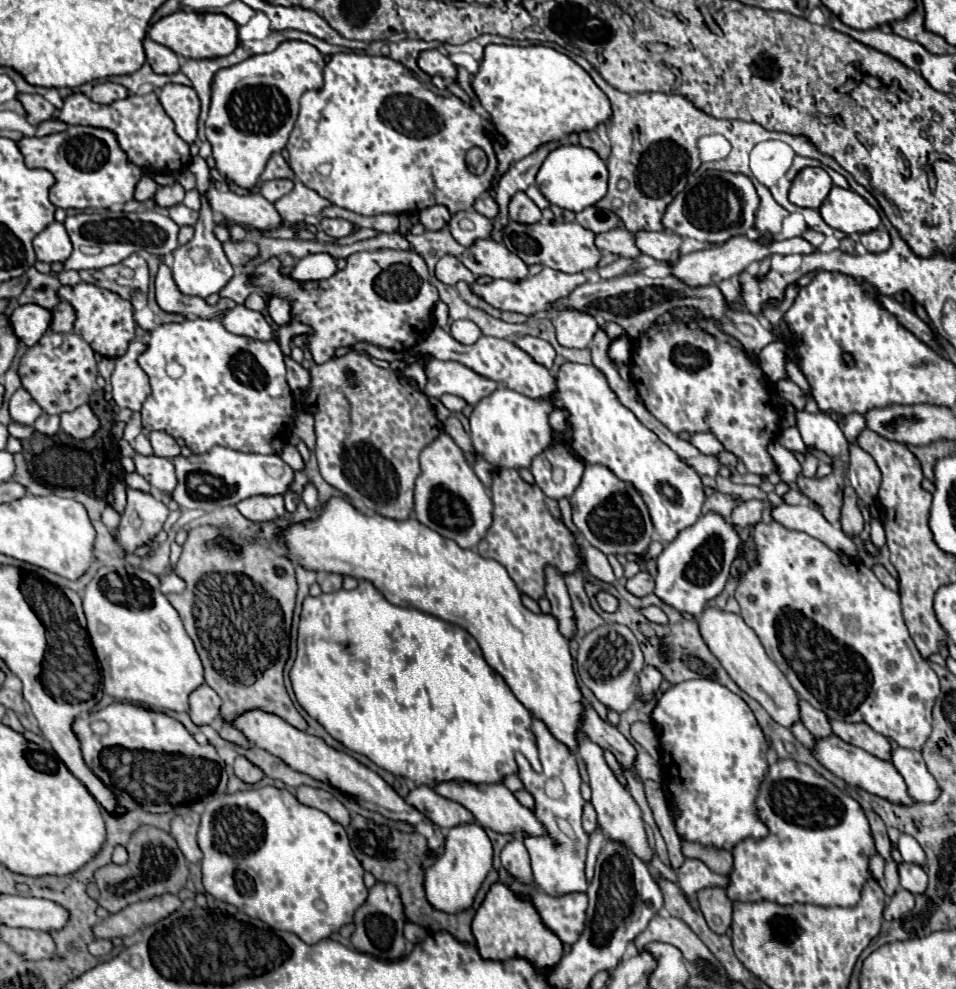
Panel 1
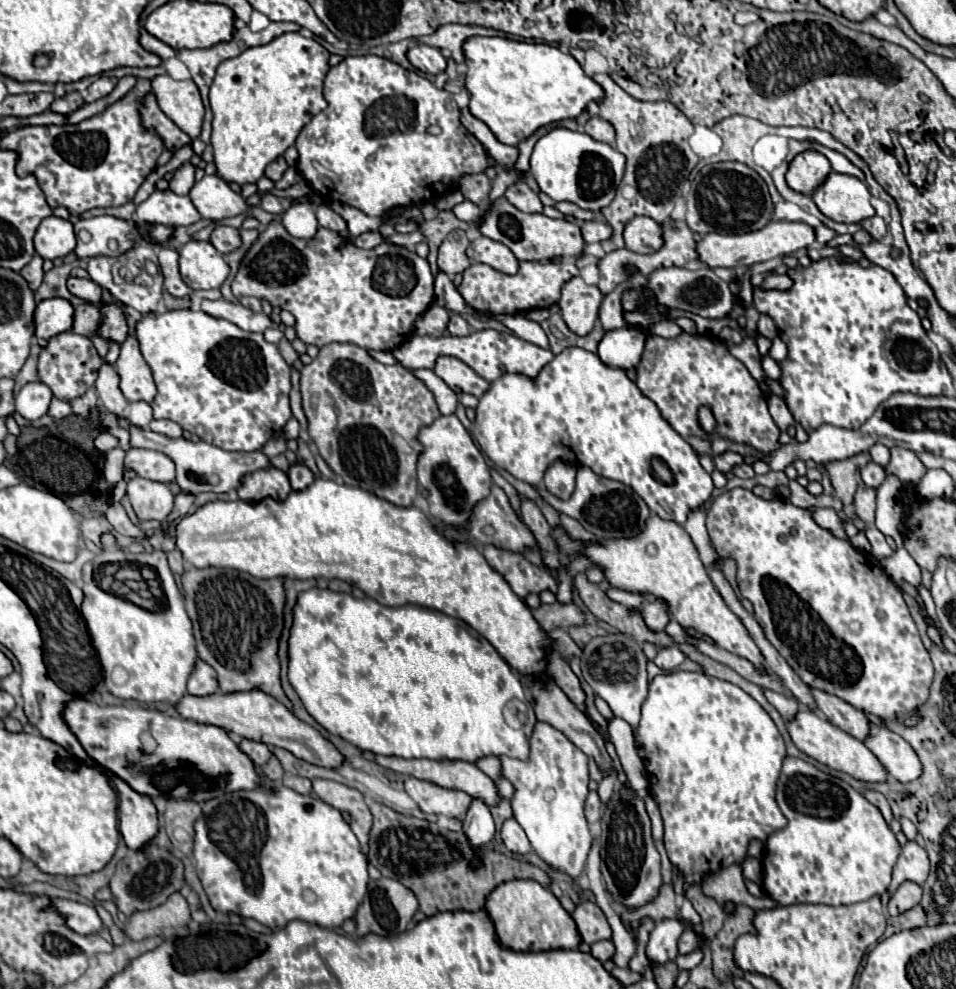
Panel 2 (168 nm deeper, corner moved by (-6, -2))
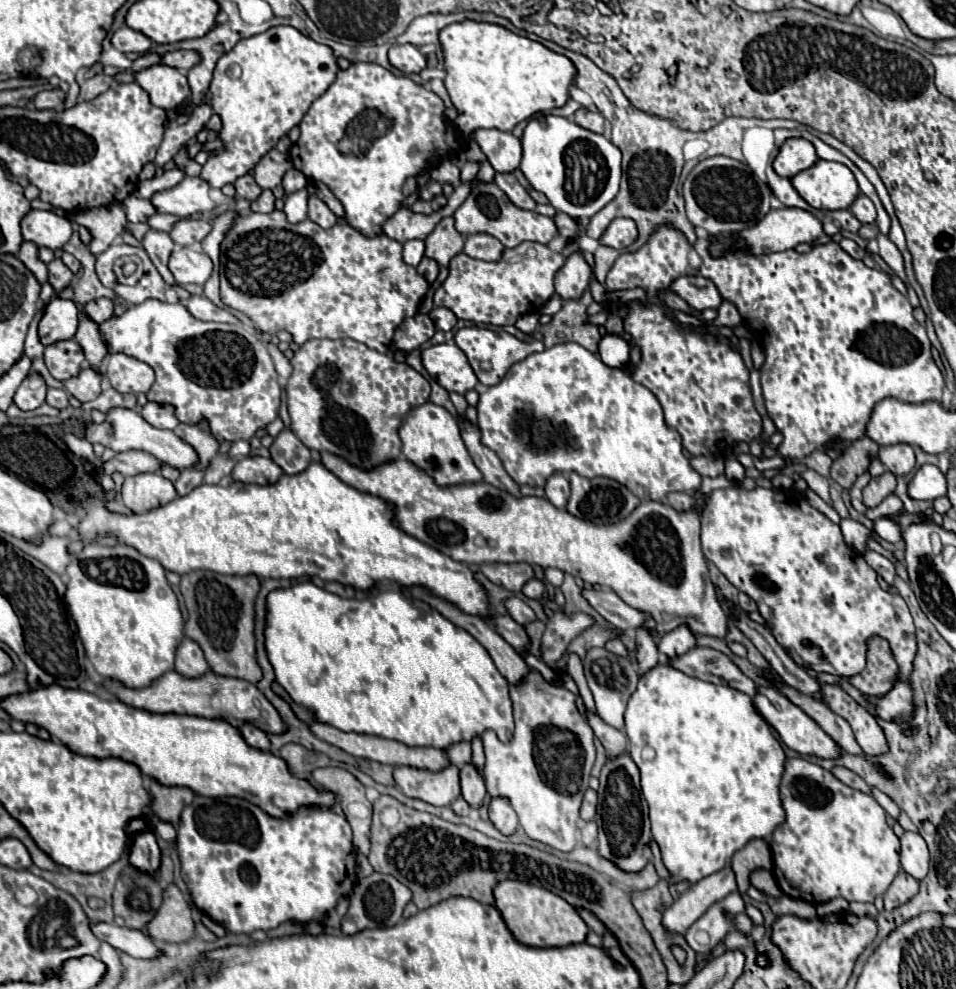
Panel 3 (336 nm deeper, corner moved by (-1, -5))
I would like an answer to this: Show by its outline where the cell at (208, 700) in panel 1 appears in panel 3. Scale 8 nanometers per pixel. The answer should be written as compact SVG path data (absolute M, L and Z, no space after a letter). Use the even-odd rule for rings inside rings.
M183 637L177 651L175 651L175 671L185 677L199 677L209 669L201 647L193 641Z

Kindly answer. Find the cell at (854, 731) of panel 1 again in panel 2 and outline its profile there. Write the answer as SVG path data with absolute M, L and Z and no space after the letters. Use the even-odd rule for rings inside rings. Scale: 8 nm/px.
M812 690L816 704L820 708L820 712L840 730L844 730L846 734L858 738L858 740L866 740L870 734L870 718L864 712L856 712L856 708L852 708L850 704L842 702L836 696L830 696L826 692L820 690Z

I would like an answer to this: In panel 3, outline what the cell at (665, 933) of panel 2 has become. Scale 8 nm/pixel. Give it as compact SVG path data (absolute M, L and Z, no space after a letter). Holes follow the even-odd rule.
M725 865L721 873L711 873L697 881L697 885L689 885L689 889L663 913L663 925L669 933L685 933L711 905L731 891L737 891L737 881L733 869Z

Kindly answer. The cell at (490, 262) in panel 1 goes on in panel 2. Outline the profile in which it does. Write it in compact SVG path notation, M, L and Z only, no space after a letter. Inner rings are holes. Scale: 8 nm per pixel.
M478 236L476 240L472 240L466 254L470 260L474 260L478 264L488 264L498 272L504 272L510 276L518 274L520 262L510 252L510 248L506 248L504 244L500 244L496 240L490 240L486 236Z

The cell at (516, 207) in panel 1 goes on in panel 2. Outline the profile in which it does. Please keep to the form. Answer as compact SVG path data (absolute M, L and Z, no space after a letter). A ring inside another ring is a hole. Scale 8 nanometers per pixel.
M518 182L518 184L510 186L504 196L506 196L506 200L508 200L512 206L516 206L516 208L522 210L522 212L528 212L528 214L538 214L538 212L542 212L542 202L540 202L538 194L534 194L534 192L526 186L526 182Z

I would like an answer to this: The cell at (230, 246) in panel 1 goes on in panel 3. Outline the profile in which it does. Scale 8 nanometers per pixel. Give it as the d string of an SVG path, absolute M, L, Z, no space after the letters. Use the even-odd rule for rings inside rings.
M179 219L171 229L171 239L177 245L199 245L201 239L211 231L211 225L203 219Z

